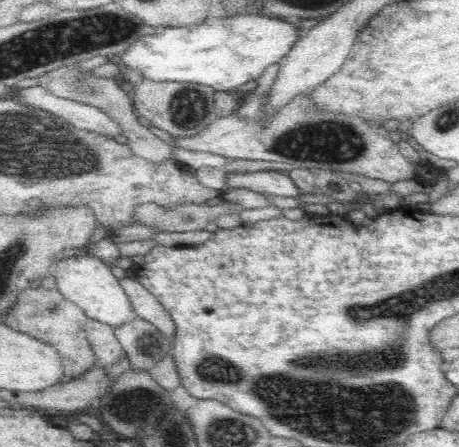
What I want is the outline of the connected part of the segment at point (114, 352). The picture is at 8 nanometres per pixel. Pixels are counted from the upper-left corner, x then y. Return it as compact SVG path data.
M91 319L87 320L84 329L97 363L111 365L120 360L123 349L114 335L114 327Z

